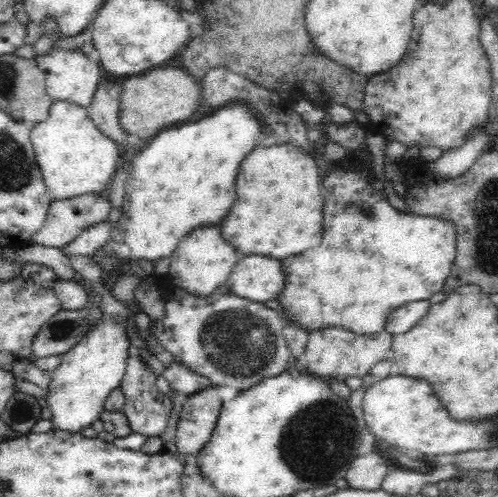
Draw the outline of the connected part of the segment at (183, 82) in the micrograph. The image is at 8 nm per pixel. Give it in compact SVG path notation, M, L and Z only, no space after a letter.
M160 68L146 75L136 76L126 80L124 92L121 94L120 119L121 127L130 134L138 134L142 138L154 138L158 132L172 128L190 120L198 106L200 106L200 84L192 76L184 74L182 70Z

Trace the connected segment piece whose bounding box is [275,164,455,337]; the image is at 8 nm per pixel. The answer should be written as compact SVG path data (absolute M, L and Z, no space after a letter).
M340 164L328 173L328 176L322 178L322 242L319 242L318 248L310 250L308 254L300 254L298 258L288 257L286 266L284 262L281 265L281 273L283 276L284 288L282 292L275 298L280 304L279 315L285 326L295 326L301 328L302 332L310 335L311 333L320 333L326 328L339 328L346 333L356 335L356 337L374 337L386 331L386 320L390 313L394 312L401 304L417 301L428 300L432 294L443 291L445 279L450 274L455 259L455 234L450 224L437 218L426 218L424 216L416 216L412 212L401 212L392 207L386 198L380 192L372 188L370 180L366 180L360 174L354 174L348 168L342 168Z

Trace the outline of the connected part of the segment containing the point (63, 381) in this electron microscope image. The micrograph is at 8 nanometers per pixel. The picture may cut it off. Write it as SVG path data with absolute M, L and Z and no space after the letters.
M105 315L82 343L61 356L61 363L50 373L51 381L44 396L52 430L78 434L100 418L106 398L112 390L119 388L126 374L128 346L124 326L113 323Z

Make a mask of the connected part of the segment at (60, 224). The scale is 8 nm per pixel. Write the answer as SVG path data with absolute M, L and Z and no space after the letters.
M96 194L83 195L68 201L56 201L50 206L46 220L32 241L58 249L72 244L91 224L107 219L111 202Z

